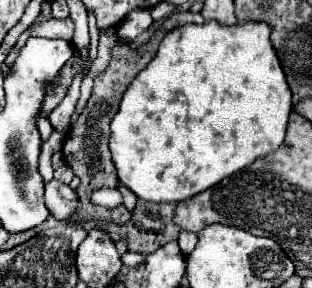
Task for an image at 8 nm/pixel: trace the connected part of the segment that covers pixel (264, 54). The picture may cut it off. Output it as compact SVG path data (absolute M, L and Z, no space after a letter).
M206 22L206 24L186 24L182 28L176 28L164 36L160 42L160 48L152 62L134 78L134 82L128 86L120 108L116 116L112 118L112 136L110 136L110 152L112 162L116 168L116 176L122 186L126 186L130 192L134 192L140 200L148 202L182 202L198 192L204 192L218 184L222 178L250 166L260 156L272 154L282 144L282 138L286 134L288 116L292 112L292 94L286 84L286 76L280 68L278 56L274 54L274 48L270 48L270 26L262 22L250 22L244 26L218 26L218 22Z

